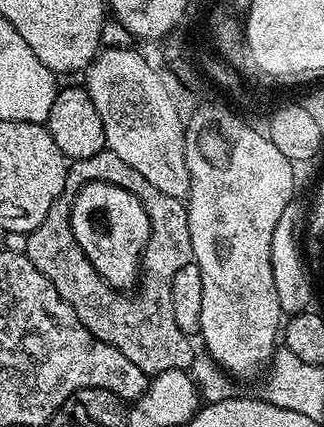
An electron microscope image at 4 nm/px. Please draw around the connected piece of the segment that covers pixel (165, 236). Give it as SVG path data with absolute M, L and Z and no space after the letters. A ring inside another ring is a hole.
M105 150L94 154L94 158L71 161L63 194L56 199L54 206L50 206L50 214L42 218L42 226L27 233L25 240L28 241L22 248L30 262L34 262L34 266L38 266L38 270L42 270L42 274L46 274L50 282L54 282L54 290L58 290L58 294L62 294L62 298L70 302L70 310L78 314L82 326L86 326L86 330L90 330L94 338L126 354L126 358L130 358L130 362L134 362L134 366L138 366L138 370L142 370L150 378L175 368L191 369L193 341L178 326L174 318L174 301L170 299L174 274L178 274L182 266L193 263L190 222L184 200L162 194L162 190L153 186L143 174L138 174L134 166L122 162L118 154ZM93 180L104 180L134 193L149 215L151 236L144 251L142 279L134 294L125 294L107 284L87 260L72 233L69 220L72 202L79 191Z

